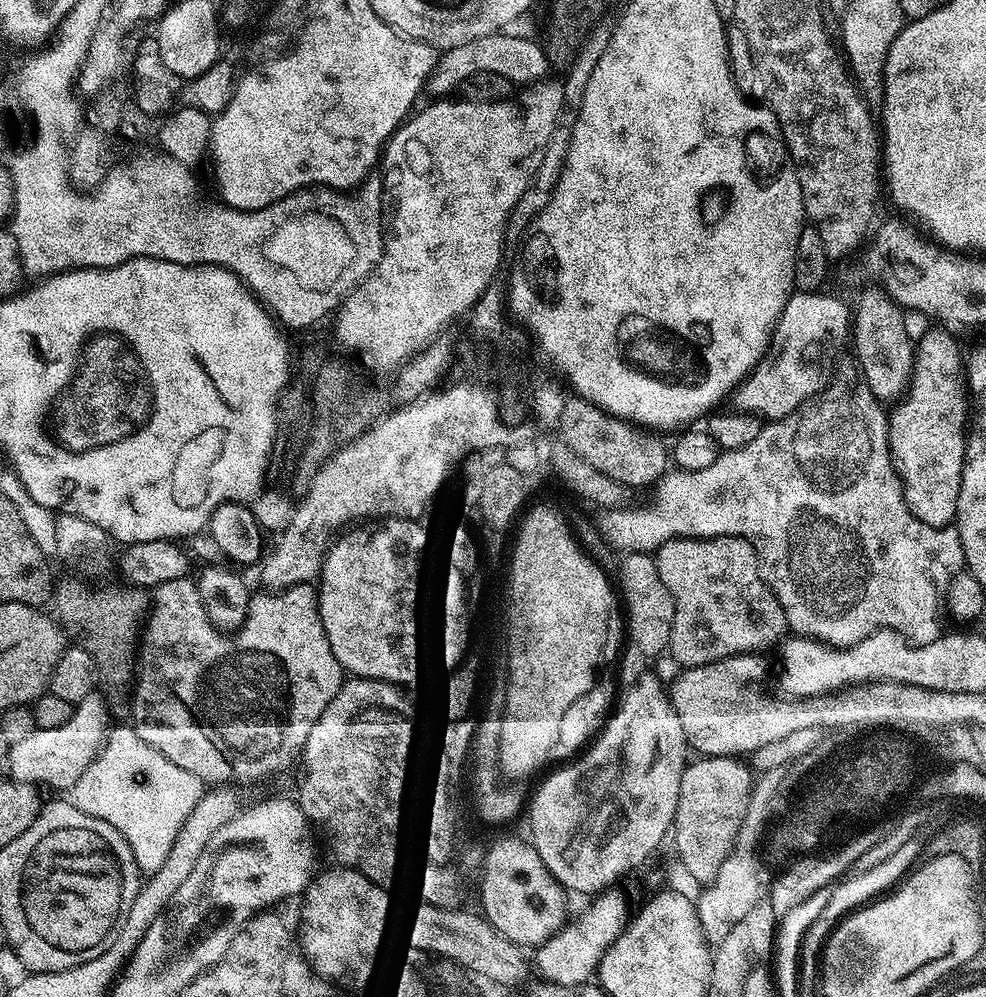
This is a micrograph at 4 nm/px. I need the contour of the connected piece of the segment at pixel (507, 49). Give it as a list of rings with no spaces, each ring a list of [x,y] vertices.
[[[499,31],[492,35],[483,35],[482,38],[476,38],[462,46],[443,51],[437,57],[435,68],[428,75],[427,91],[430,90],[434,96],[449,95],[448,92],[454,92],[466,78],[483,71],[502,74],[516,86],[526,86],[543,79],[550,70],[543,45],[539,41],[532,42],[524,36],[514,36],[510,33]]]

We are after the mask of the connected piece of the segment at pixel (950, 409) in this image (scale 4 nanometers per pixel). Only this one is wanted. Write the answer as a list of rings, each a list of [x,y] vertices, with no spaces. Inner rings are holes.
[[[938,327],[930,329],[915,345],[906,395],[888,416],[888,449],[892,451],[892,464],[904,487],[904,501],[910,514],[926,522],[926,526],[947,528],[956,518],[970,396],[966,391],[962,352],[960,356],[949,329]]]

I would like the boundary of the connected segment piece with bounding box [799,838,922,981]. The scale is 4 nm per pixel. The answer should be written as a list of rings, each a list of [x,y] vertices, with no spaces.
[[[916,838],[910,839],[908,843],[901,846],[899,852],[892,854],[890,858],[886,858],[884,862],[878,866],[874,866],[872,870],[867,870],[866,874],[860,874],[858,877],[845,879],[843,882],[837,883],[835,887],[831,889],[830,900],[826,903],[826,907],[820,911],[820,914],[814,919],[814,922],[810,924],[802,938],[799,957],[800,976],[803,981],[812,979],[815,974],[817,977],[818,959],[823,951],[823,946],[827,943],[827,939],[831,935],[833,928],[839,924],[840,920],[842,920],[848,913],[855,911],[859,907],[863,907],[873,898],[887,893],[889,889],[891,889],[893,885],[905,875],[904,863],[907,862],[908,856],[916,856],[919,854],[920,850],[922,852],[922,844],[921,842],[919,844],[917,840],[918,839]]]

